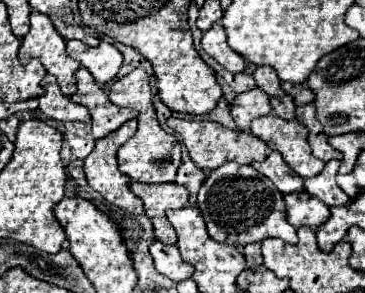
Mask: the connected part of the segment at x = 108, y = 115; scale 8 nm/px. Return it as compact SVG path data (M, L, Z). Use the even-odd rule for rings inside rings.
M80 68L76 72L76 86L78 86L78 92L74 96L74 102L88 108L88 112L92 116L92 136L94 136L94 140L108 136L110 132L118 130L124 122L138 116L138 112L132 110L132 108L114 106L108 100L106 90L94 82L92 74L86 68Z

